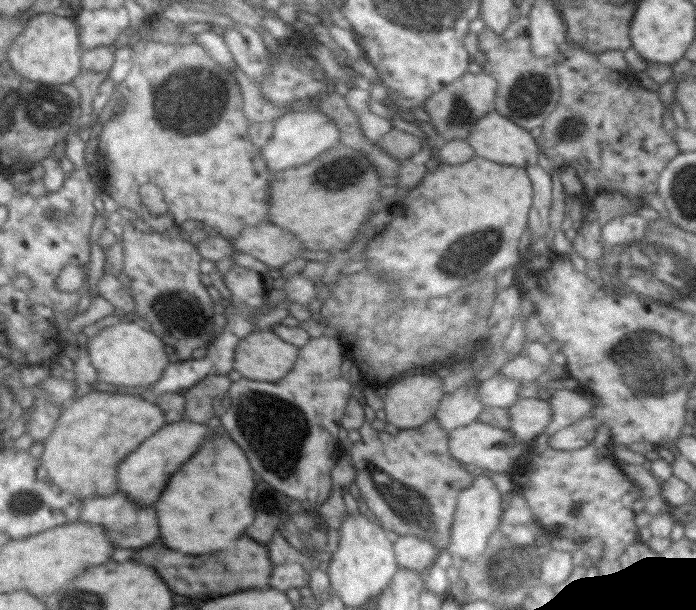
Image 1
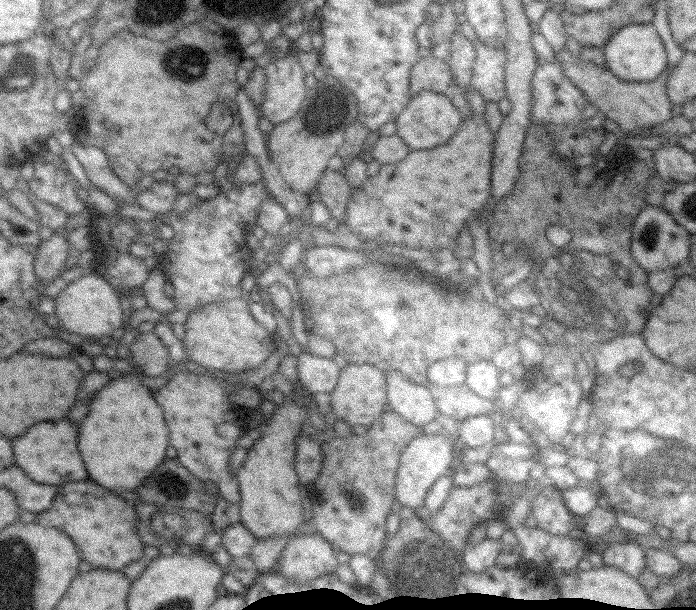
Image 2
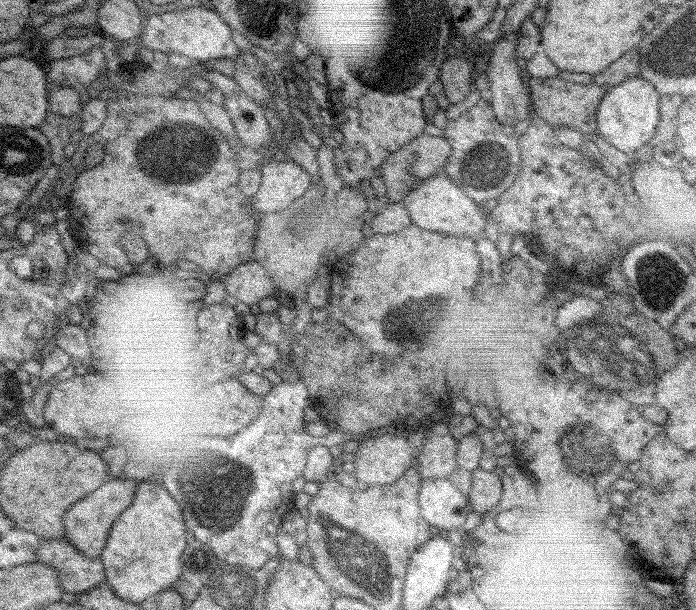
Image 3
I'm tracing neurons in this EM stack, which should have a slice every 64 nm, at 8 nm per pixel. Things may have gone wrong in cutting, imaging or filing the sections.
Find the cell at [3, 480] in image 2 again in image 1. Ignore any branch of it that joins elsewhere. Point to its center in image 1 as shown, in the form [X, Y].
[130, 525]

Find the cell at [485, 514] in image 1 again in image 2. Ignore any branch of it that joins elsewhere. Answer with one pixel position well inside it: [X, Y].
[423, 461]

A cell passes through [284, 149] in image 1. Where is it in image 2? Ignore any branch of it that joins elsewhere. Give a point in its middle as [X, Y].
[285, 90]

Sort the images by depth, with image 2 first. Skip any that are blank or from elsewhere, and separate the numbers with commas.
2, 3, 1

